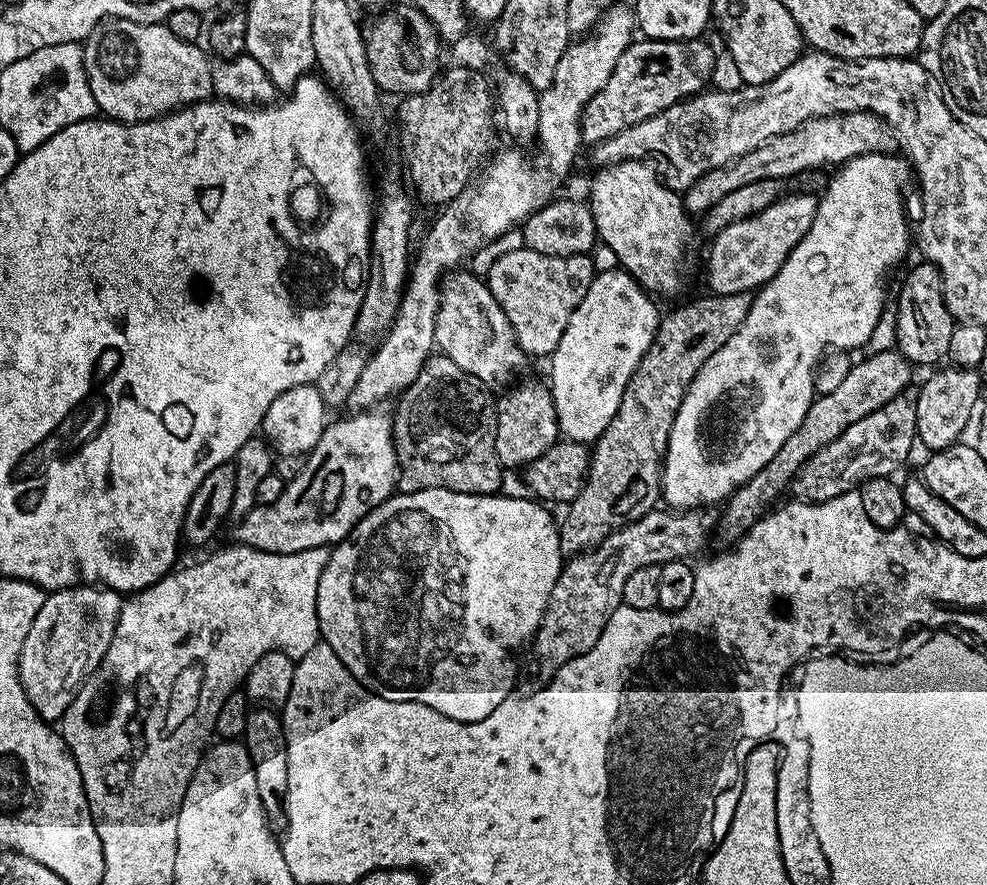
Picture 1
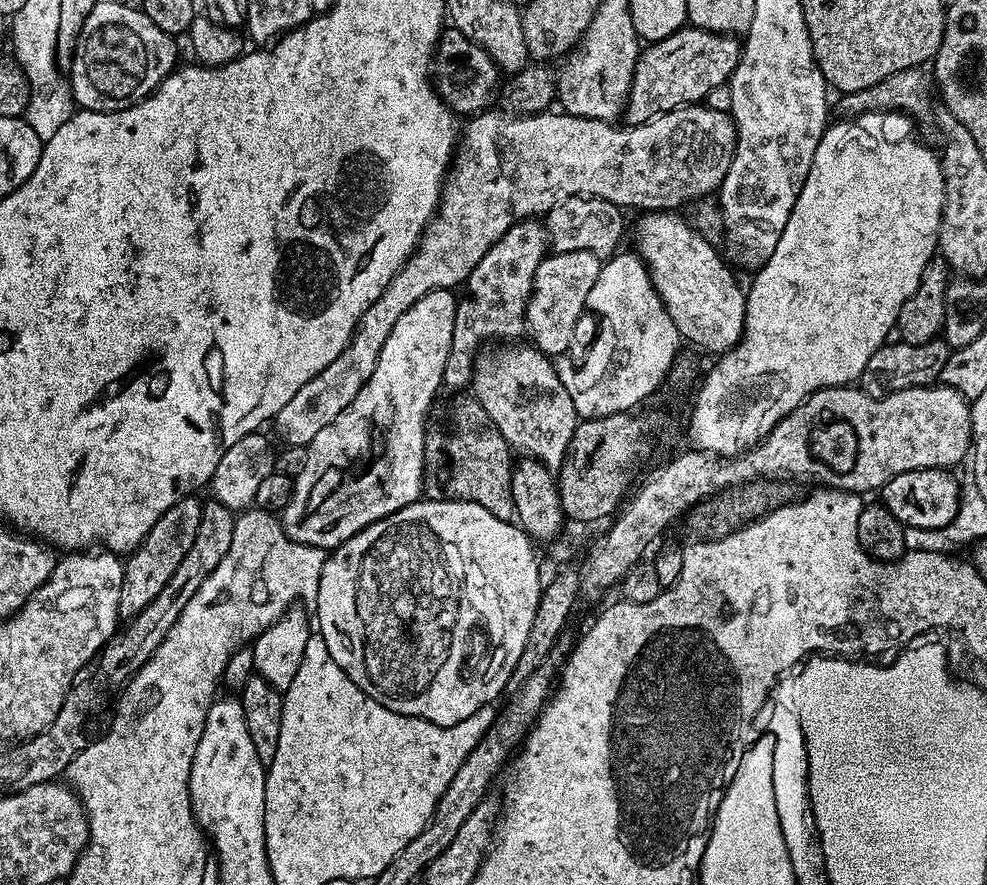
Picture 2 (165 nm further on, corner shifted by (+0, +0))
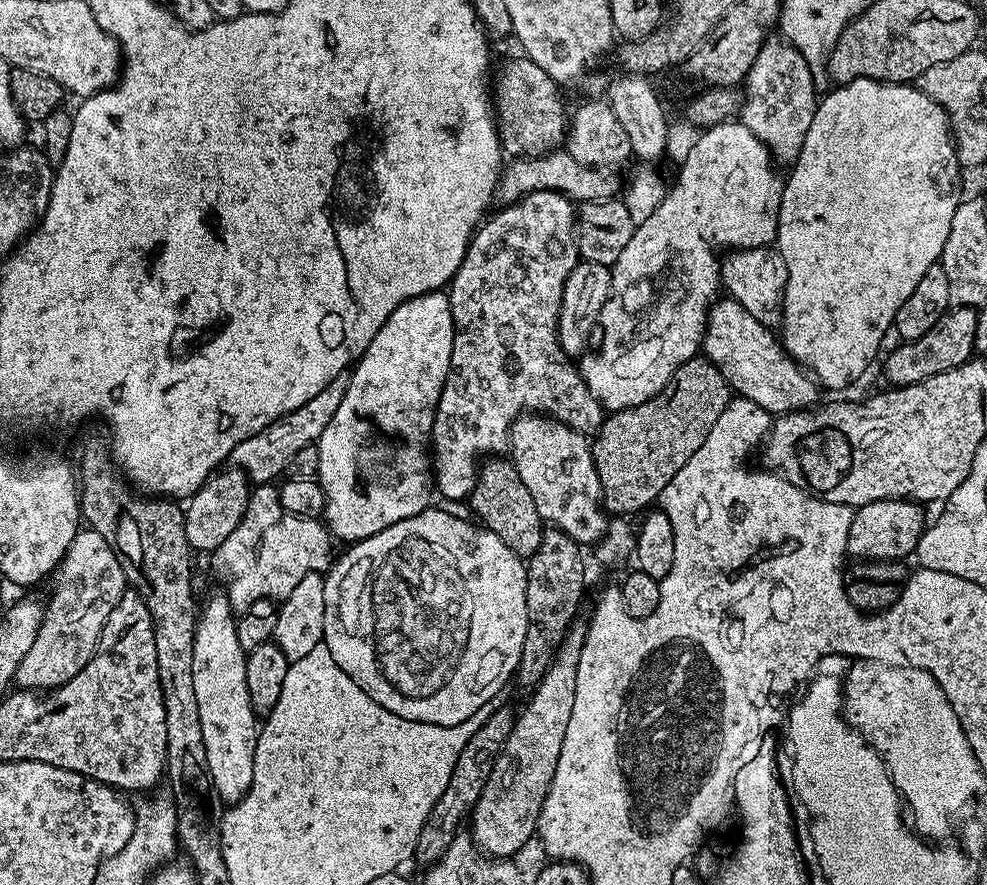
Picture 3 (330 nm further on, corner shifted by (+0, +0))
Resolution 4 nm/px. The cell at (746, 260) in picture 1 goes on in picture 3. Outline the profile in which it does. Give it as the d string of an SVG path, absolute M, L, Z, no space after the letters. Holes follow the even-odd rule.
M783 38L765 40L762 50L758 50L758 58L754 58L754 66L750 66L742 81L744 93L738 119L754 130L756 137L781 165L795 162L802 150L802 142L806 142L806 130L810 130L810 122L814 122L818 103L816 84L817 77L812 75L806 58L802 58L794 45Z

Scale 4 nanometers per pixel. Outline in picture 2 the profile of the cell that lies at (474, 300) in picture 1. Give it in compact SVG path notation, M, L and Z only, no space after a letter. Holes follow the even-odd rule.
M516 346L501 347L504 349L501 350L500 356L484 354L477 359L470 385L471 391L478 403L486 410L486 414L490 414L494 426L498 426L509 448L525 457L539 460L547 468L559 470L564 465L564 458L568 455L568 447L578 423L574 402L566 390L561 373L556 373L556 368L552 365L555 363L539 348L535 346L512 347Z

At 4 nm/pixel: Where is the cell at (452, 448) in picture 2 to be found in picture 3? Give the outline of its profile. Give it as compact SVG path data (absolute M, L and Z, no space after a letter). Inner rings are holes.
M488 458L483 461L470 497L471 504L473 510L481 516L479 519L483 527L498 534L498 538L502 538L502 542L506 542L514 554L527 558L538 550L544 537L545 525L538 514L538 506L534 506L534 498L530 498L530 490L526 490L522 478L518 478L518 470L512 465L511 459Z

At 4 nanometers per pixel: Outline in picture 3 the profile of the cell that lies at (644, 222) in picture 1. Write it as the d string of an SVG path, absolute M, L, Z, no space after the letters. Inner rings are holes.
M720 298L708 309L702 352L724 375L737 397L762 406L767 412L802 412L821 399L817 381L784 351L777 333L762 326L737 300Z

